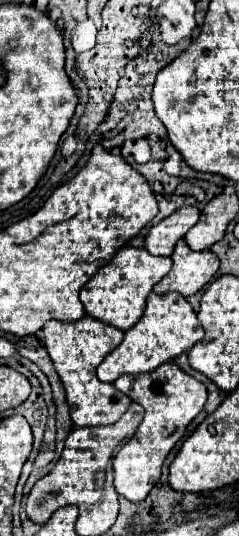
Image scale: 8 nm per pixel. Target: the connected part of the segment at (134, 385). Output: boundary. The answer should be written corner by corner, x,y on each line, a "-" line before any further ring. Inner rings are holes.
167,362
153,372
137,376
119,376
113,384
119,392
123,392
133,402
145,408
145,418
139,424
135,436
127,444
123,444
113,458
115,490
131,502
141,502
159,482
161,466
171,448
183,438
187,424
203,410
207,390
197,378
183,372
175,362

